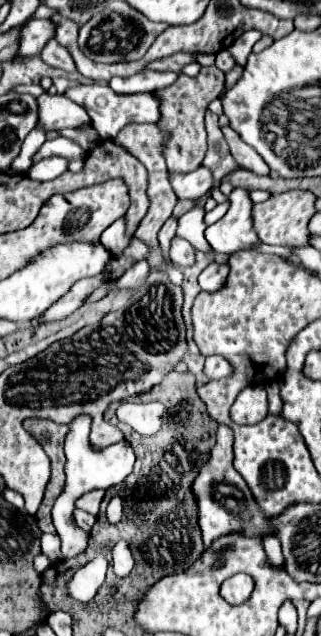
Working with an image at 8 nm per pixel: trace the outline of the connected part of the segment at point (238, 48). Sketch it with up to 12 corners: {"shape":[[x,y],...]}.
{"shape":[[245,31],[245,35],[229,47],[237,65],[245,67],[247,57],[261,33]]}

